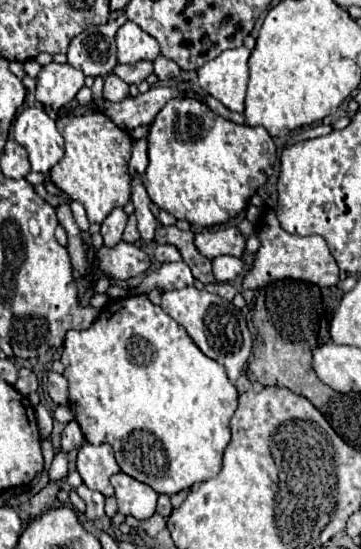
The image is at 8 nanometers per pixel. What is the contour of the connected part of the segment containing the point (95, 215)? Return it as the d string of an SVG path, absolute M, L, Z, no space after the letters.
M99 110L79 116L61 114L57 118L57 130L65 138L65 156L51 168L51 182L71 200L77 200L85 206L89 222L101 224L113 208L123 208L131 198L131 178L127 174L127 164L131 160L133 140Z

